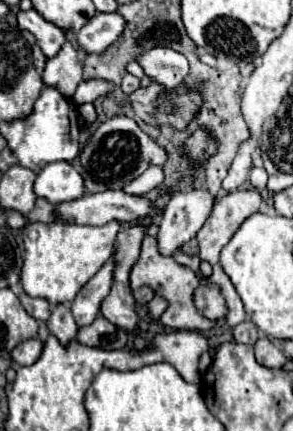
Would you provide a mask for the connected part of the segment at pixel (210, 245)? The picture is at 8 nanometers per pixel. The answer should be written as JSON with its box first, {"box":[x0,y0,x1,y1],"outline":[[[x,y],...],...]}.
{"box":[196,189,260,265],"outline":[[[250,189],[232,191],[224,197],[218,197],[210,217],[196,235],[200,243],[200,259],[208,261],[210,265],[216,265],[220,249],[230,241],[242,221],[258,211],[260,203],[260,193]]]}

